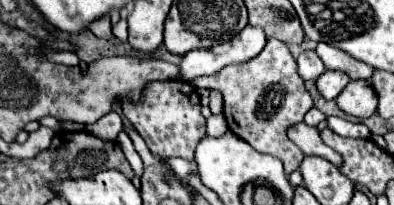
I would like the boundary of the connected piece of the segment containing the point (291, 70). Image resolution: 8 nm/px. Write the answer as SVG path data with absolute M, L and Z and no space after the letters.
M268 39L266 47L254 59L250 59L248 63L228 65L228 67L224 67L224 71L216 73L216 75L196 77L190 83L196 83L198 89L216 89L216 91L222 93L222 97L224 97L224 115L226 115L226 121L228 121L228 127L230 127L232 133L242 137L256 151L278 157L284 163L286 173L292 173L300 167L304 155L296 145L290 143L290 139L286 137L286 129L304 119L306 111L312 107L312 97L304 89L304 79L298 75L298 65L296 65L290 49L286 47L286 43L280 43L276 39Z

